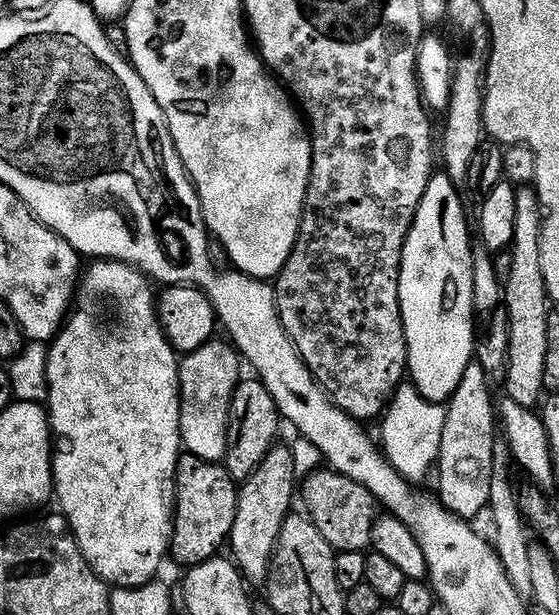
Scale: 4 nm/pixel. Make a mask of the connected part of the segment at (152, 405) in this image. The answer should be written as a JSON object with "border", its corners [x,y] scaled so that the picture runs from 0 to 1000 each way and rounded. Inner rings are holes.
{"border":[[[174,420],[161,429],[166,431],[161,436],[157,431],[143,444],[141,460],[134,470],[134,499],[122,515],[120,530],[111,532],[84,559],[82,647],[79,655],[84,659],[88,699],[93,714],[98,717],[98,727],[91,735],[95,745],[95,807],[98,808],[98,820],[102,813],[104,823],[109,824],[104,826],[107,837],[114,839],[116,847],[123,850],[123,862],[138,876],[141,894],[163,920],[166,932],[197,953],[240,956],[263,948],[265,943],[275,941],[283,935],[281,922],[286,920],[288,909],[299,904],[302,898],[302,880],[309,868],[317,751],[320,737],[327,728],[324,694],[320,693],[320,673],[324,672],[324,629],[317,607],[320,579],[302,561],[302,551],[288,535],[288,525],[281,515],[277,468],[267,450],[238,434],[236,429],[220,428],[218,423]]]}

